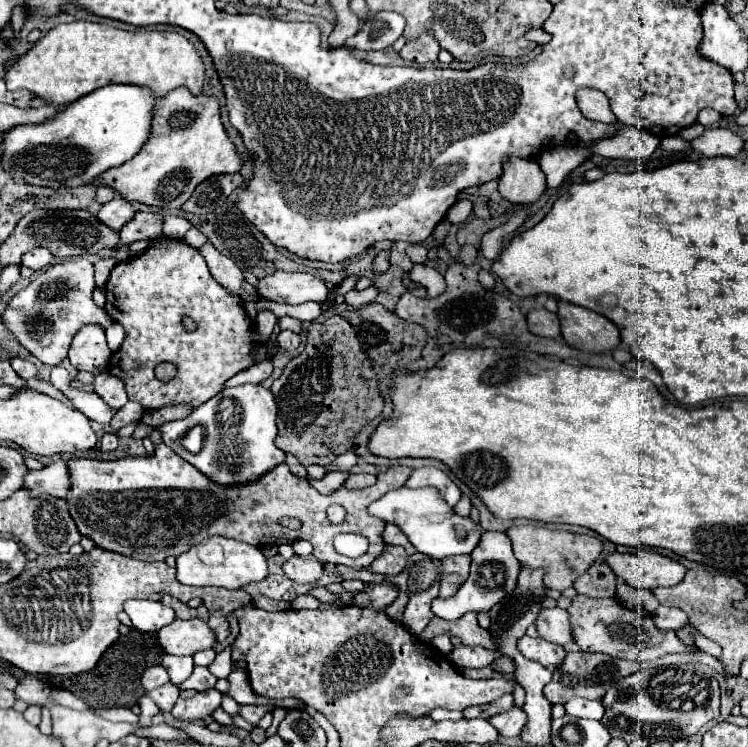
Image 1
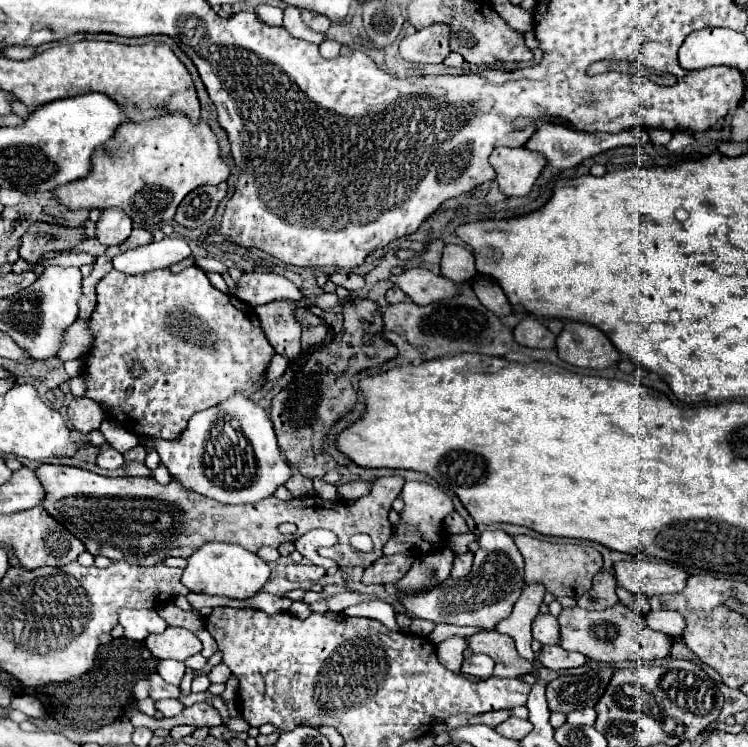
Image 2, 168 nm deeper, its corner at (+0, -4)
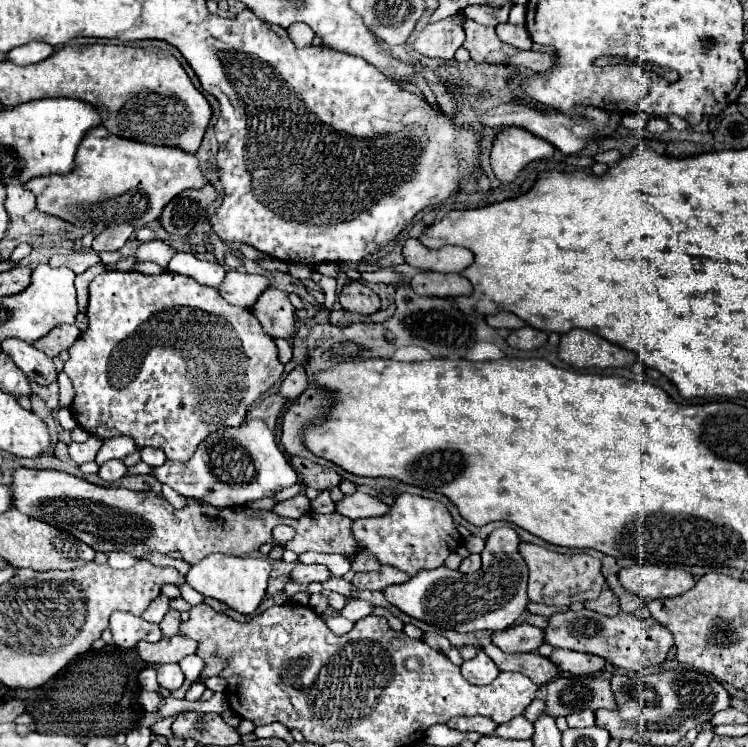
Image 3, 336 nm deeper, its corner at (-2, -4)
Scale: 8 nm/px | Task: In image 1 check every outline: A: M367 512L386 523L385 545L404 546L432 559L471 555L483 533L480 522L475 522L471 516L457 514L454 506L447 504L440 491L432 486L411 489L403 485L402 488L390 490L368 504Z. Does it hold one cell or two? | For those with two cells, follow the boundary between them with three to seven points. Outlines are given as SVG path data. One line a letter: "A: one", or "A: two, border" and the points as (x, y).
A: two, border (386, 523), (394, 523), (408, 539), (412, 549)

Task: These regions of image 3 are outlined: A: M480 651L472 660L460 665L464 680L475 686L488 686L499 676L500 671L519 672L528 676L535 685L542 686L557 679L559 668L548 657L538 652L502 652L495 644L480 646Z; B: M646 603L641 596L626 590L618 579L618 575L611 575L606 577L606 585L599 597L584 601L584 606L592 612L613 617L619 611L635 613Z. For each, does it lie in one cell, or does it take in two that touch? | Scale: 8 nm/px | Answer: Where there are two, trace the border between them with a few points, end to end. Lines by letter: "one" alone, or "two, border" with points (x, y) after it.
A: two, border (480, 651), (482, 650), (486, 654), (499, 671)
B: two, border (606, 585), (616, 596), (620, 610)

